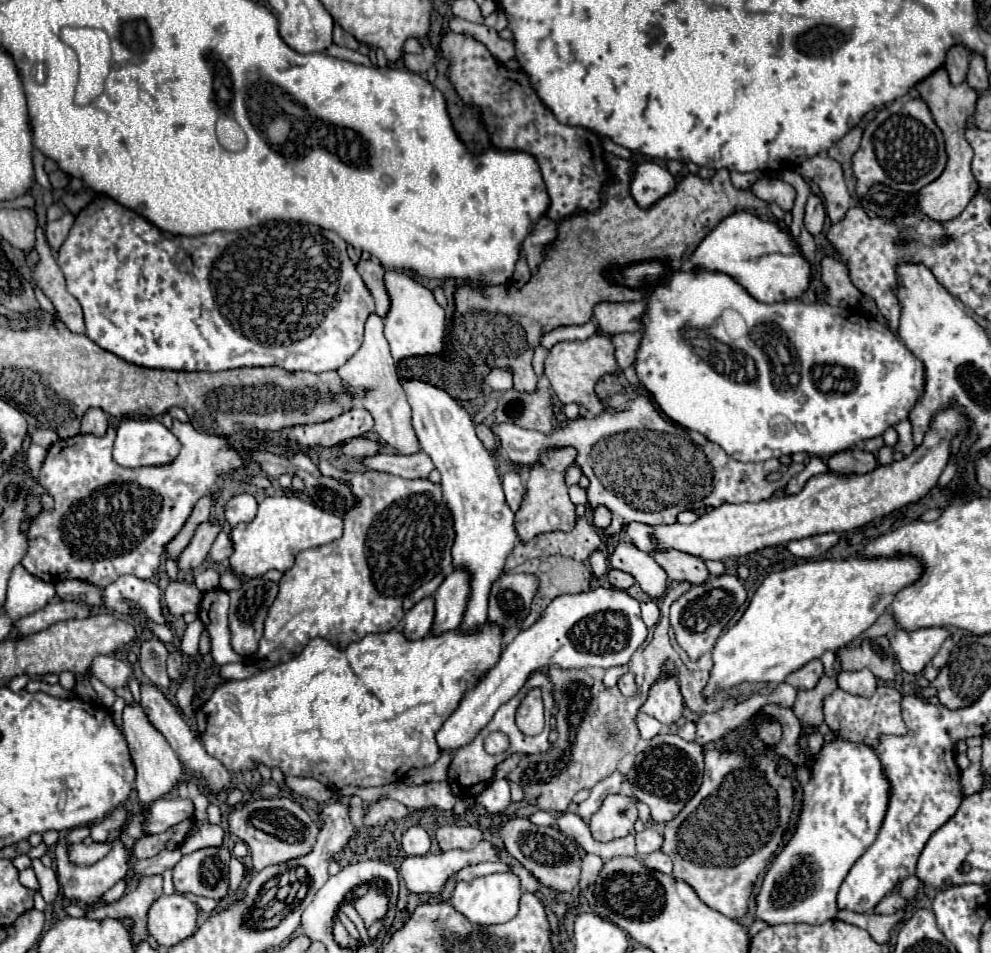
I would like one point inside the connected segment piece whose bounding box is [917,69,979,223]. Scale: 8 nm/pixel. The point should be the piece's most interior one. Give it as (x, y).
(945, 198)

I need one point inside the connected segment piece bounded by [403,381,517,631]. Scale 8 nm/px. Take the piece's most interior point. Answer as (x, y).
(484, 525)

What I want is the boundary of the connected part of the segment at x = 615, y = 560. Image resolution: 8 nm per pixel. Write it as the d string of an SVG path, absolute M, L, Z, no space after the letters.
M619 541L609 559L613 569L631 573L649 597L657 599L665 593L667 589L665 571L647 553L639 551L631 541Z

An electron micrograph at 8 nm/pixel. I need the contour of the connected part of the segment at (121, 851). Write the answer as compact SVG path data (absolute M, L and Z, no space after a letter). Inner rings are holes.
M115 843L107 857L89 867L75 867L67 859L59 859L57 877L65 897L93 905L97 899L101 899L103 891L125 879L129 861L131 853L121 843Z

